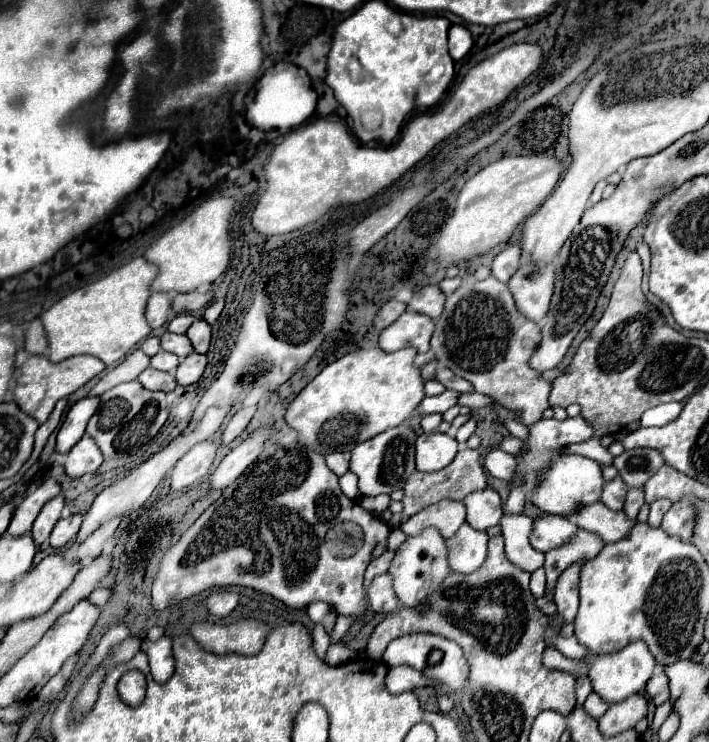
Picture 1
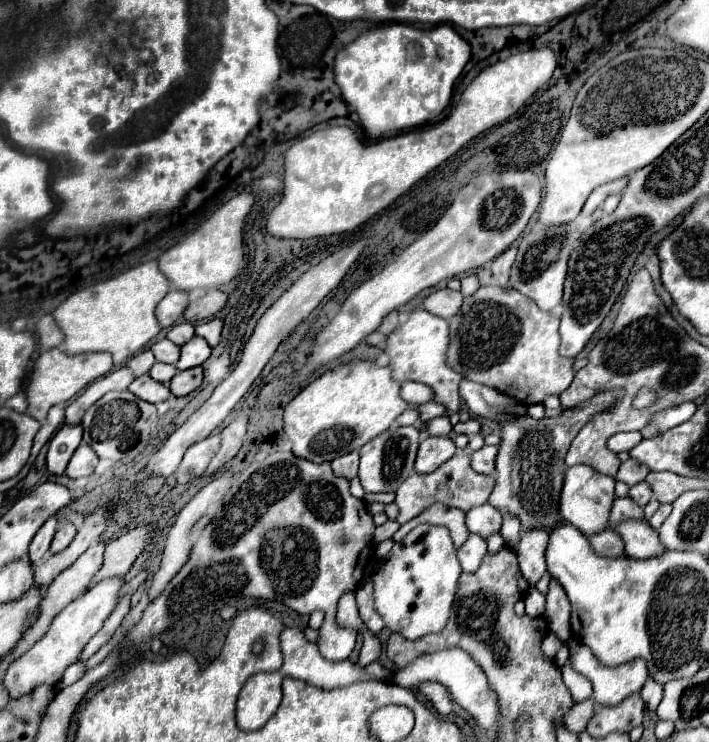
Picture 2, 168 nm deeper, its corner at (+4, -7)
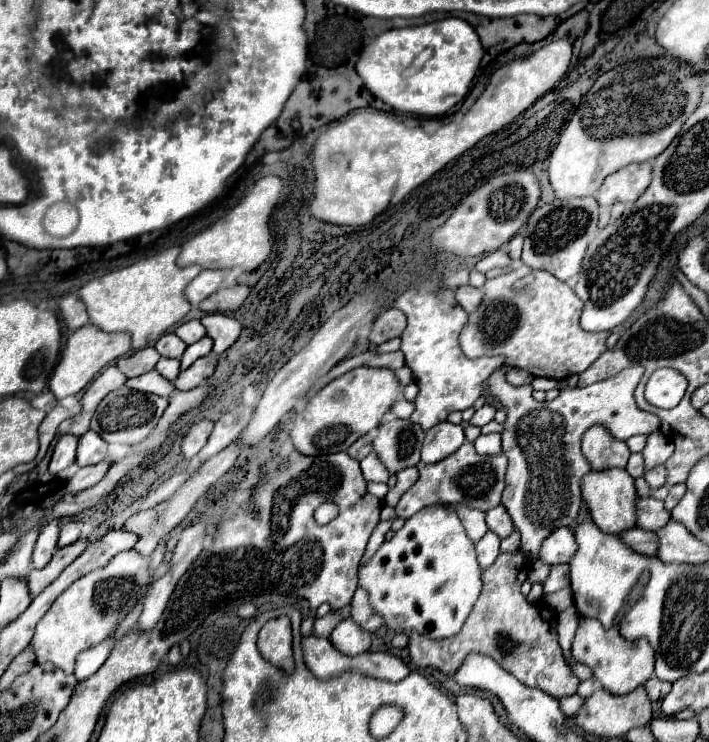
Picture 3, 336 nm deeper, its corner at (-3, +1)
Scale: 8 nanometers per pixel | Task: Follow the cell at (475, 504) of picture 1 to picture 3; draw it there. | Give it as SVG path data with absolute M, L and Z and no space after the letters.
M499 504L493 510L487 512L487 526L491 532L495 532L499 538L507 538L515 528L511 522L511 516L507 514L507 510Z

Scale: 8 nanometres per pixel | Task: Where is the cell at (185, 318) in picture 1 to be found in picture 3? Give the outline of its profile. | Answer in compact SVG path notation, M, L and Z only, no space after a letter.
M189 320L189 322L181 324L181 326L175 330L175 334L177 334L185 344L193 344L193 342L197 342L197 340L201 340L201 338L205 336L205 328L203 328L203 324L201 324L199 320Z

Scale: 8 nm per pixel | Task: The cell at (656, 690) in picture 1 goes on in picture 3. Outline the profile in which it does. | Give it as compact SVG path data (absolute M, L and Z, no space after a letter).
M653 676L653 678L645 684L645 690L647 690L649 698L651 698L653 702L657 702L657 700L665 698L665 694L671 690L671 684L667 684L667 682L663 682L663 680L659 680L659 678Z

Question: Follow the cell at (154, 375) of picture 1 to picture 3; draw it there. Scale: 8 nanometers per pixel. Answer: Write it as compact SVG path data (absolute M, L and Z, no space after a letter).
M151 370L143 376L137 376L137 378L129 378L125 382L127 388L131 390L139 390L139 392L151 392L151 394L157 394L157 396L171 396L171 392L175 390L175 386L165 380L157 370Z

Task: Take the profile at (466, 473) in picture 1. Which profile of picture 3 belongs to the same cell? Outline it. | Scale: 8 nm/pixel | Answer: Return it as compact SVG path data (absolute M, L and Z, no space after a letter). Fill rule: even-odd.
M463 442L463 446L447 456L443 462L435 464L419 464L419 480L401 496L397 508L399 518L409 518L415 512L419 512L423 506L433 504L463 504L477 510L491 510L501 504L501 492L505 488L505 470L507 470L507 456L495 454L495 456L479 456L471 442ZM463 476L469 476L467 482Z

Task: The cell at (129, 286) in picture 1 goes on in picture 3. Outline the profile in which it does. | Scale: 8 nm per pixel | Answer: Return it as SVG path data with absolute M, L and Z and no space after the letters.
M179 246L167 248L127 268L109 272L101 278L87 282L77 294L87 306L91 324L99 326L105 332L129 332L133 340L133 350L155 344L159 336L163 336L171 326L181 322L193 308L185 296L185 288L203 270L199 266L179 268L175 264L179 250Z

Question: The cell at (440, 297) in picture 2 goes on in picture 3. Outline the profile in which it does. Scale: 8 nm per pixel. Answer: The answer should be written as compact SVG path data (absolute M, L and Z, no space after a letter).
M461 286L459 290L457 290L457 302L463 306L463 310L465 312L475 312L477 308L479 308L479 302L483 300L483 290L479 290L479 288L473 288L473 286Z

